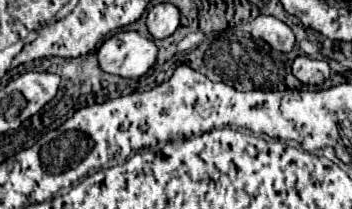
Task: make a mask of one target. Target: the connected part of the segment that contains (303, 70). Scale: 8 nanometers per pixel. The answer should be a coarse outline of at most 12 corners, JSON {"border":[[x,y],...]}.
{"border":[[298,56],[292,62],[292,74],[310,84],[316,74],[330,76],[326,60]]}

